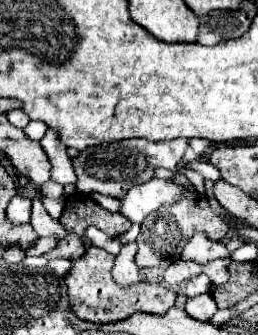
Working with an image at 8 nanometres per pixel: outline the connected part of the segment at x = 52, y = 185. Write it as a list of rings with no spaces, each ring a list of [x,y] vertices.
[[[55,181],[43,183],[41,193],[43,193],[45,197],[53,197],[53,199],[65,199],[65,195],[63,195],[63,187],[61,187],[59,183],[55,183]]]

